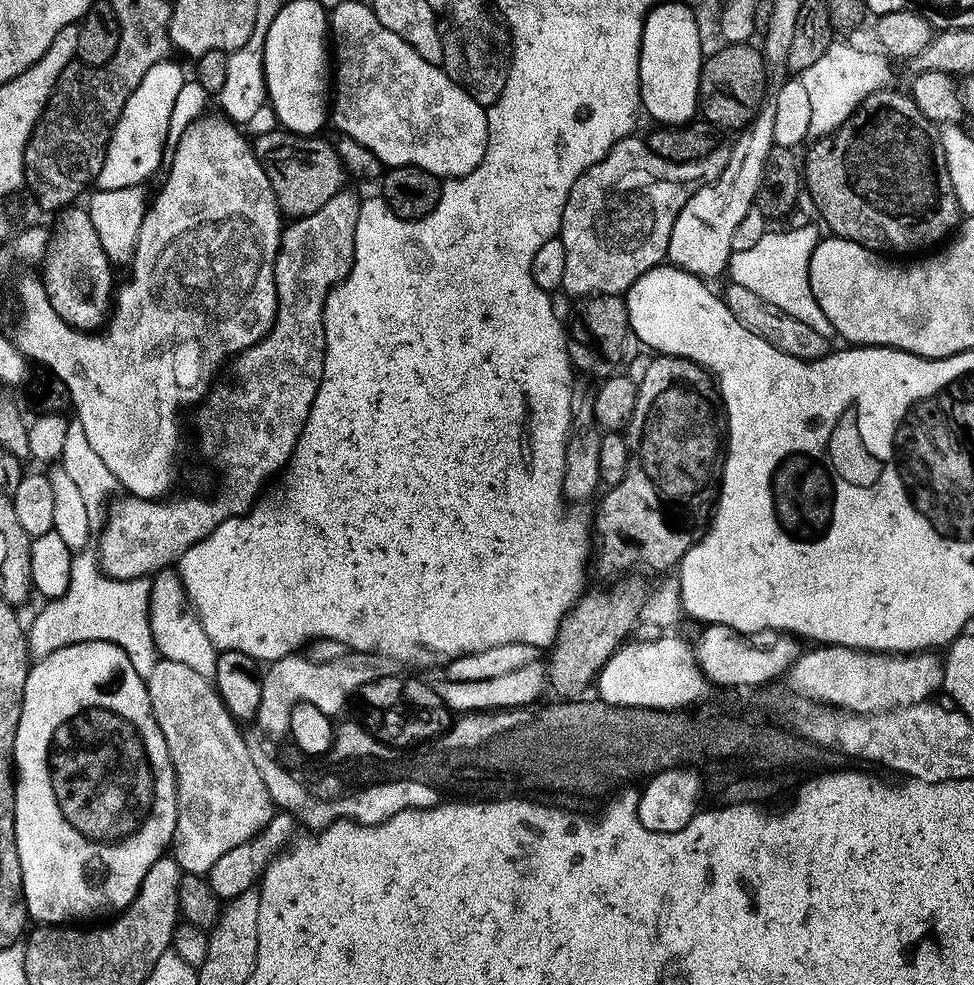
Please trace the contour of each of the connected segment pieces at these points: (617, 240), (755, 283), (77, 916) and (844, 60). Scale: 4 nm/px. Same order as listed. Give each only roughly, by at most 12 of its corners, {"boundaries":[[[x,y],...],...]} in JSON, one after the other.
{"boundaries":[[[619,140],[574,182],[563,291],[618,296],[728,161]],[[768,230],[733,252],[731,283],[835,337],[808,281],[821,233]],[[114,642],[28,669],[14,828],[28,915],[132,903],[176,776]],[[833,41],[800,79],[809,137],[829,136],[890,76],[885,52]]]}

